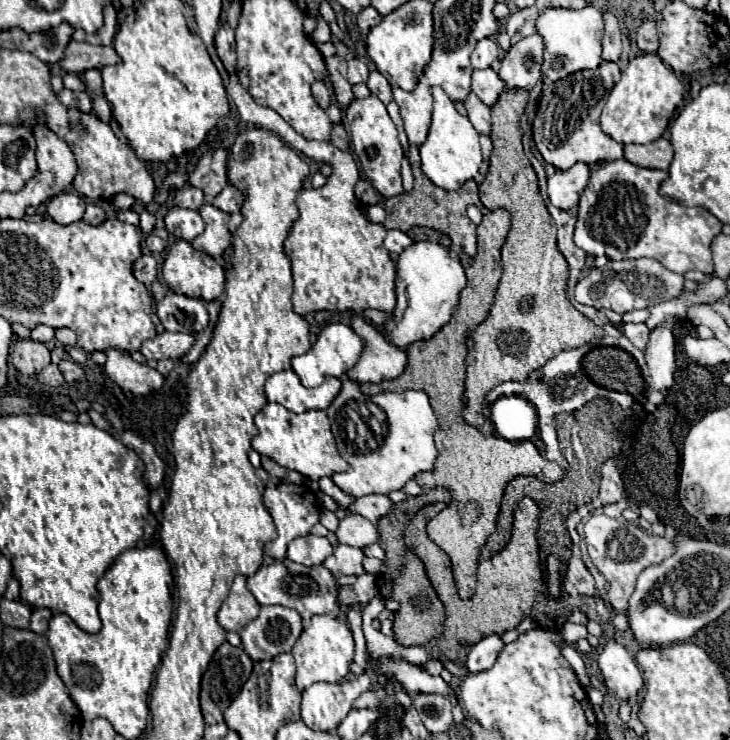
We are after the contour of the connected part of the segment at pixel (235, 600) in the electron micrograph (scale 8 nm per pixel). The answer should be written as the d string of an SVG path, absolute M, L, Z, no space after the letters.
M236 576L230 588L230 594L226 596L222 608L218 610L218 624L224 630L240 632L250 620L258 616L260 604L250 596L250 590L246 588L246 576Z

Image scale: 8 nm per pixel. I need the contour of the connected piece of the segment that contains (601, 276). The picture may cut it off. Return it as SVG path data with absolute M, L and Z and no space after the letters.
M638 258L638 260L608 260L604 268L590 270L586 278L576 284L576 300L580 304L590 304L594 308L610 308L618 314L636 310L636 308L650 308L654 304L678 298L684 290L684 276L674 274L662 264L652 258Z

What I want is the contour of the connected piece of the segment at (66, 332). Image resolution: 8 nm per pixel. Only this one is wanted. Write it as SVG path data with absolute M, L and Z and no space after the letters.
M58 328L56 330L56 340L60 340L64 346L72 348L76 346L76 334L70 330L70 328Z

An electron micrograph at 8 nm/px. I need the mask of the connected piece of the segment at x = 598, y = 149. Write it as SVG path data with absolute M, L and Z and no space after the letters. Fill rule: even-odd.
M602 62L596 70L574 72L558 82L546 80L542 90L542 100L538 104L538 114L532 124L532 132L536 148L540 150L542 158L548 164L566 170L576 162L594 166L602 160L622 158L622 144L612 140L600 128L600 112L608 100L608 92L618 80L620 80L620 68L614 62ZM594 84L604 84L604 94L592 88Z

